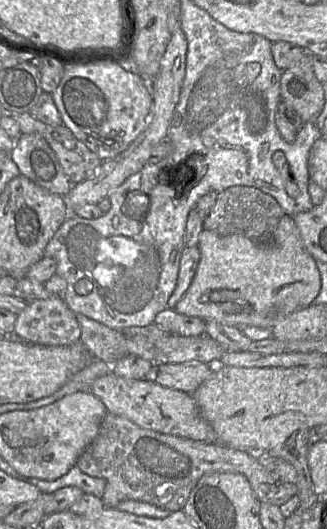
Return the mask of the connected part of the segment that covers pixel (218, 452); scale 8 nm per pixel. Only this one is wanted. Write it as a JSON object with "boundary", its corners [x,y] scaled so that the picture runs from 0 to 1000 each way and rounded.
{"boundary":[[[336,779],[312,792],[294,826],[229,879],[260,896],[324,909],[309,943],[327,958],[358,958],[376,945],[416,945],[517,968],[557,964],[606,907],[627,896],[667,892],[743,896],[798,951],[859,957],[911,932],[905,915],[835,900],[798,879],[783,856],[443,811]]]}

